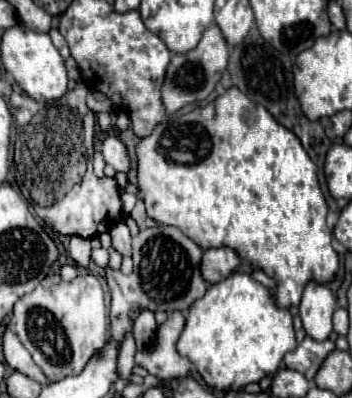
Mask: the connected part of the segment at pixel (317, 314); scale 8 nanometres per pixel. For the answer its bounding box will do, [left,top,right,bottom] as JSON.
[300,281,336,339]

